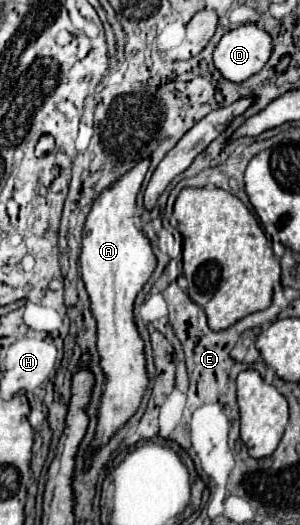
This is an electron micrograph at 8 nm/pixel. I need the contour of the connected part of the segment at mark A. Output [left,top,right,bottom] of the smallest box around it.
[80,158,156,448]

